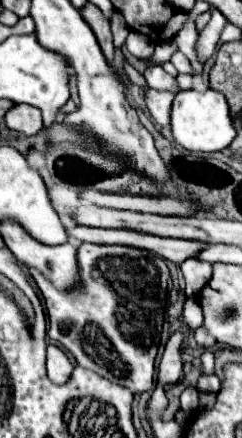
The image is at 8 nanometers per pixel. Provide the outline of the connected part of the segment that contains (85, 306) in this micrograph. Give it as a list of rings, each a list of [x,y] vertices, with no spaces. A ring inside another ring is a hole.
[[[81,244],[79,268],[83,270],[83,286],[69,292],[55,290],[37,270],[29,268],[45,296],[51,322],[49,338],[63,344],[79,366],[89,368],[131,392],[151,390],[167,306],[169,268],[165,260],[159,258],[157,264],[157,254],[131,246]],[[105,336],[113,348],[107,348]]]

